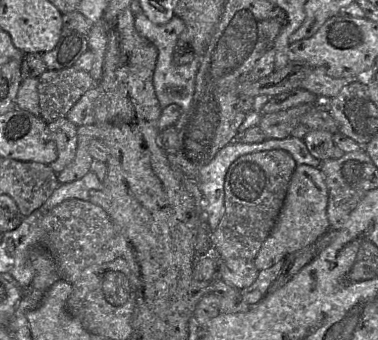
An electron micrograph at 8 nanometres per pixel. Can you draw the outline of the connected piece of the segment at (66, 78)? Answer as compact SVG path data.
M74 65L58 70L46 70L38 77L40 116L50 123L67 116L80 97L96 83L90 72Z

